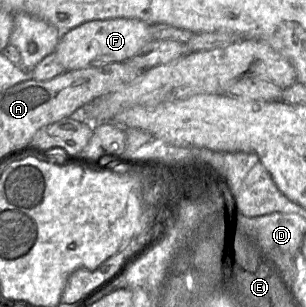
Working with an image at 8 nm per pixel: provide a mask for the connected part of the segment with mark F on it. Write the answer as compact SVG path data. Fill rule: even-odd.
M128 18L92 20L62 34L54 53L63 68L72 71L93 65L126 62L150 40L152 40L150 25L141 20Z

